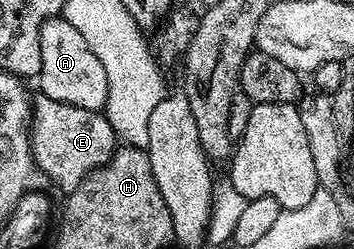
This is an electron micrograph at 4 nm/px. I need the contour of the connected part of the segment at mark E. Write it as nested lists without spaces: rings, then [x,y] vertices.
[[[40,99],[40,104],[33,108],[33,119],[29,124],[29,139],[31,141],[31,153],[35,163],[43,171],[44,177],[51,180],[59,188],[64,188],[64,193],[70,194],[83,183],[84,179],[92,172],[98,172],[104,164],[111,161],[117,147],[117,137],[107,121],[106,115],[86,112],[83,108],[70,108],[68,104],[58,104],[55,100]]]

